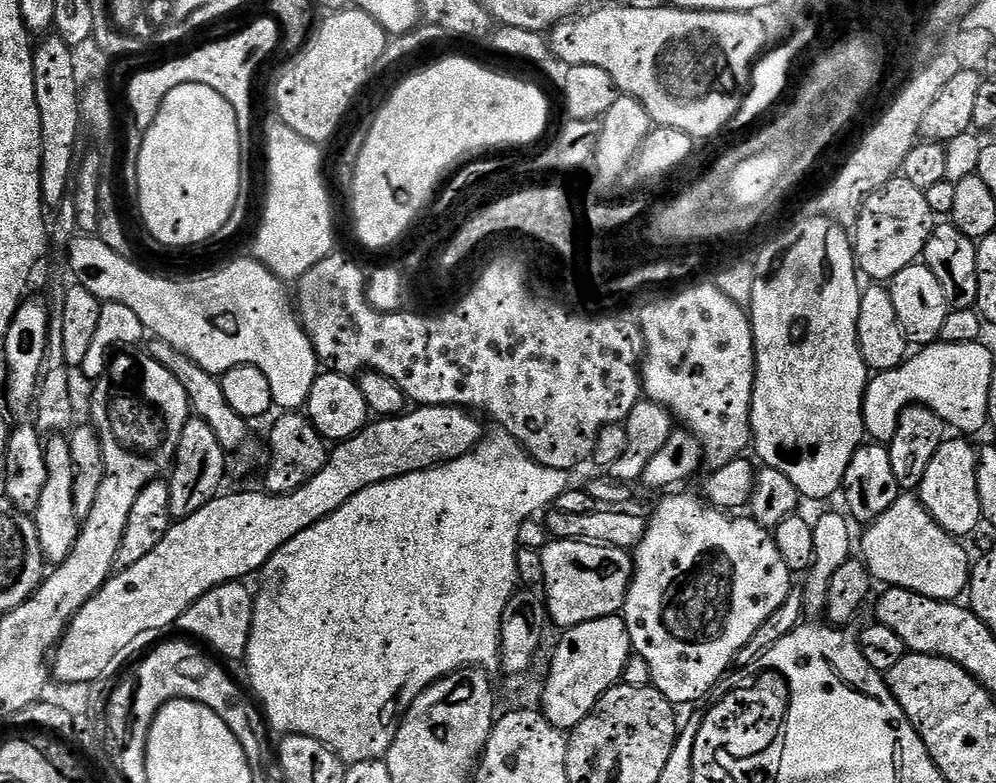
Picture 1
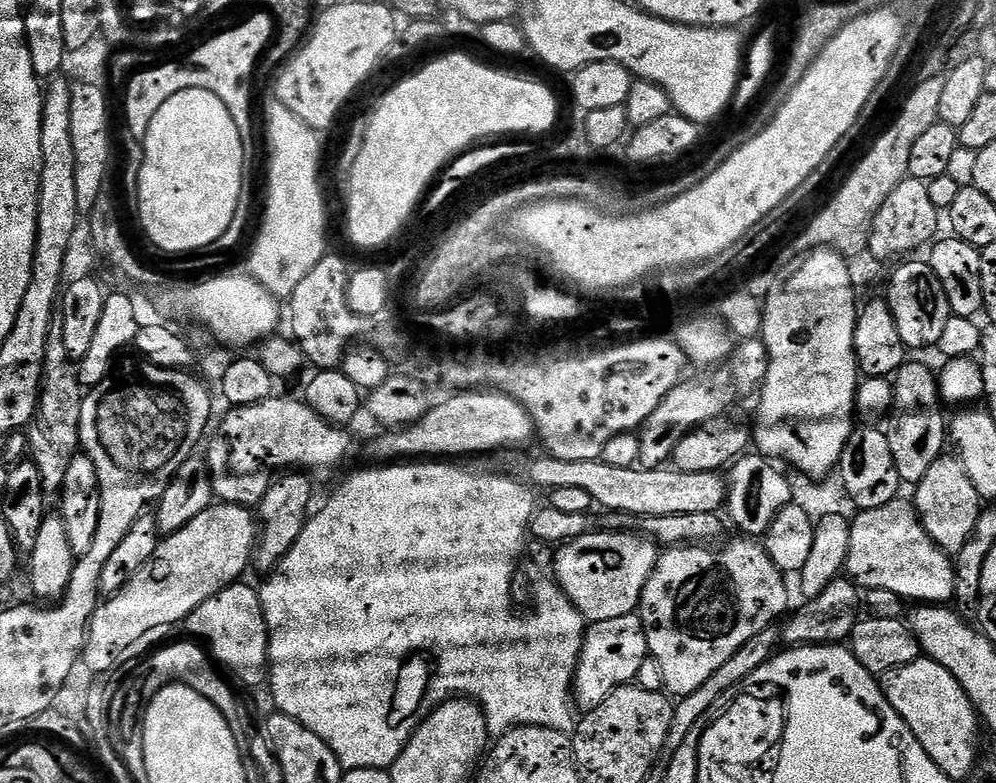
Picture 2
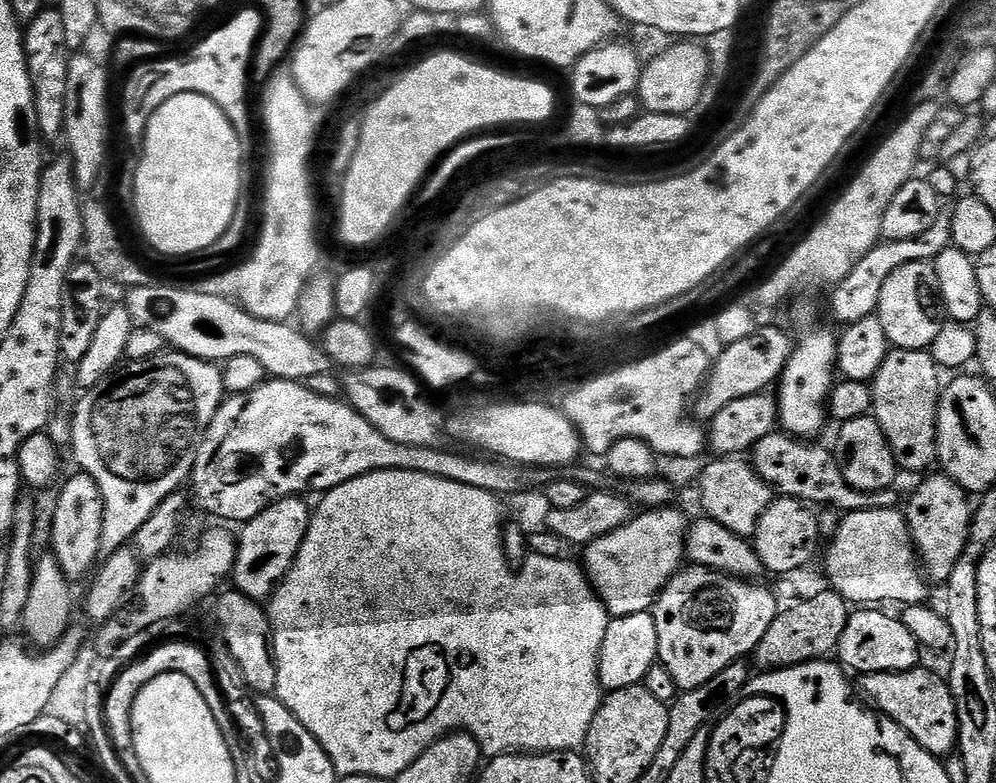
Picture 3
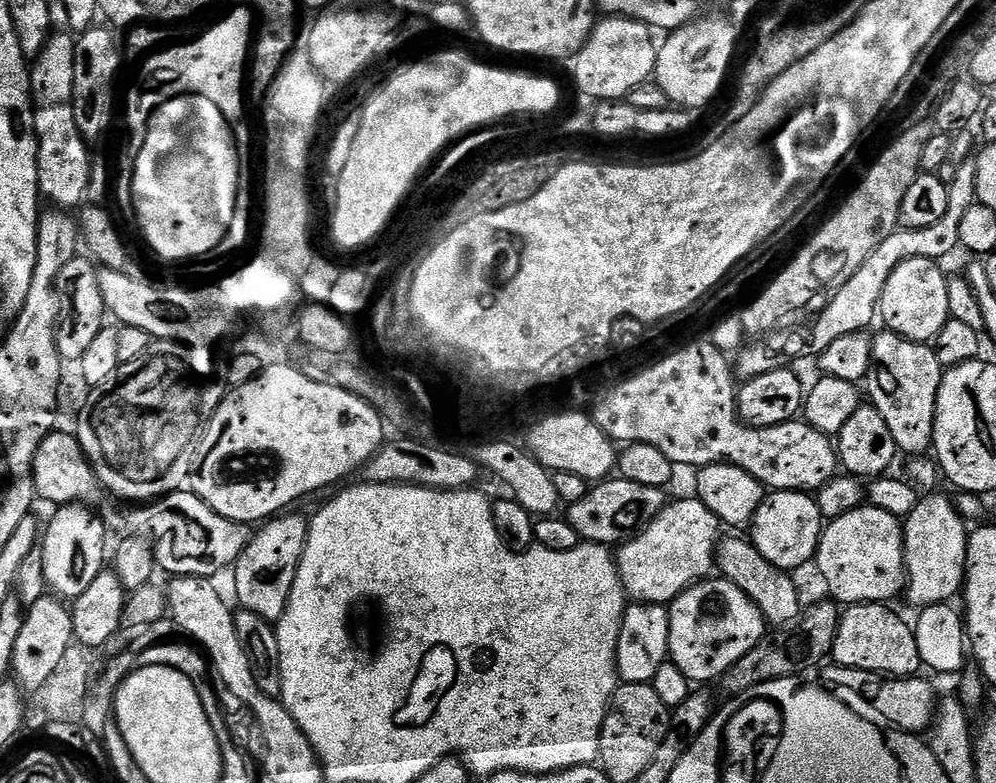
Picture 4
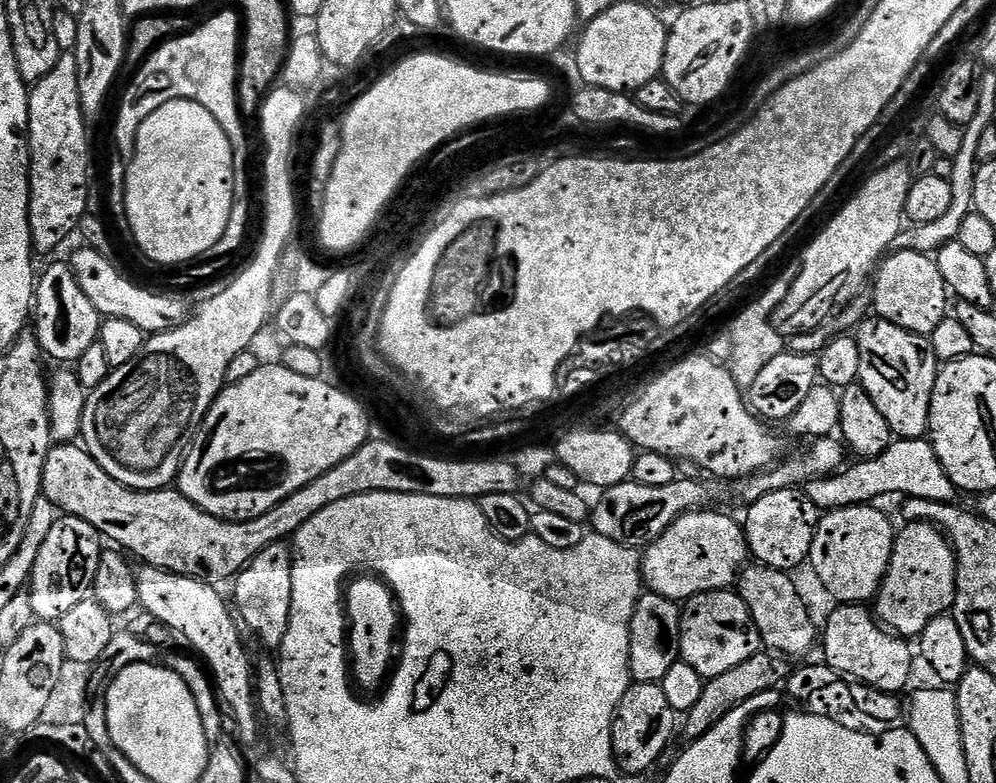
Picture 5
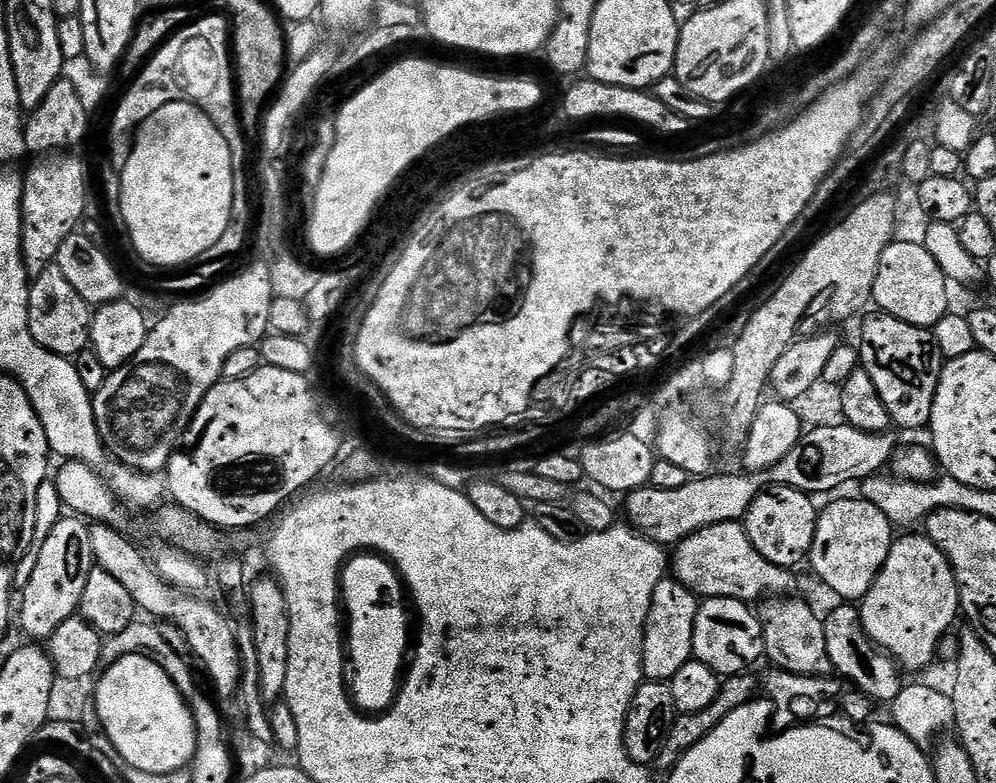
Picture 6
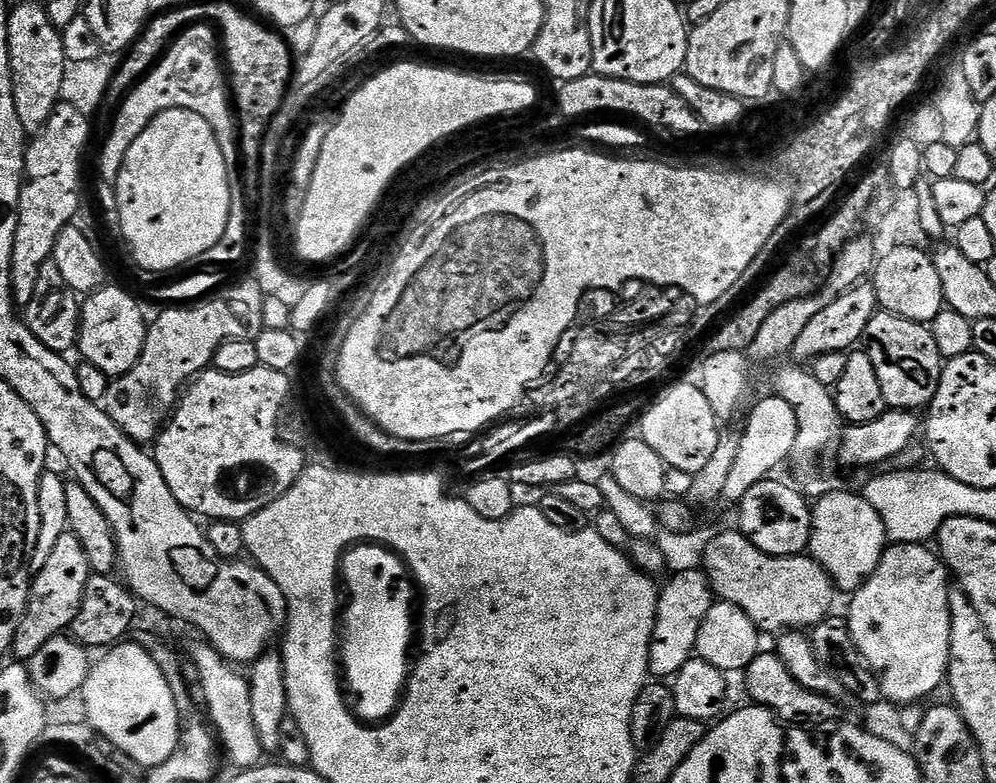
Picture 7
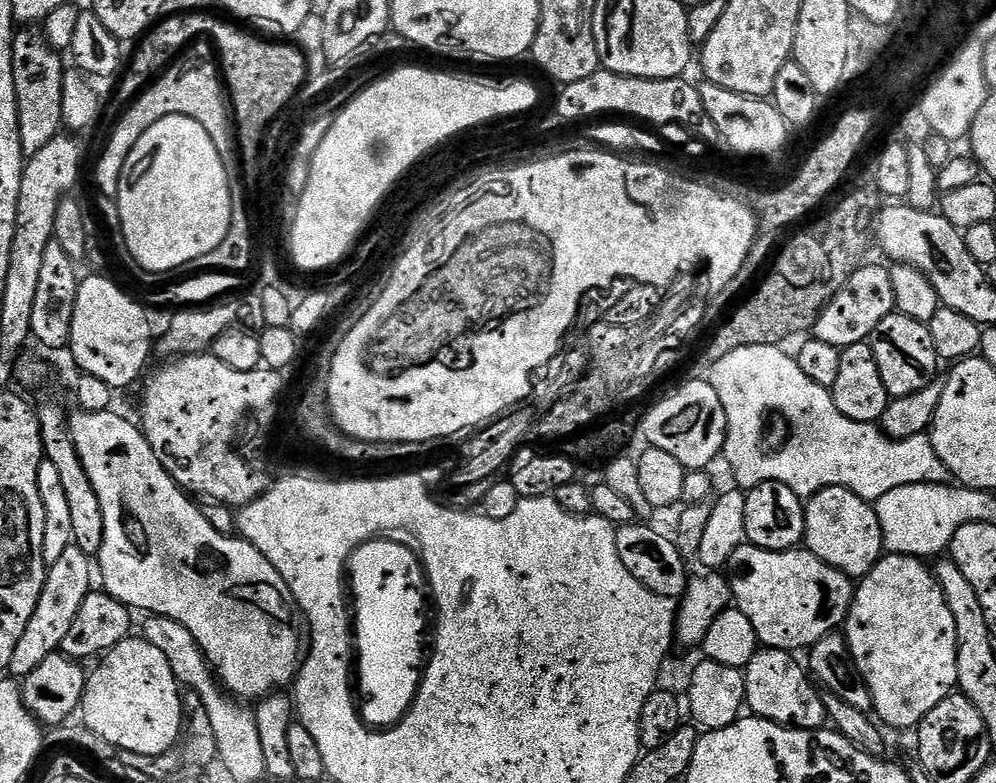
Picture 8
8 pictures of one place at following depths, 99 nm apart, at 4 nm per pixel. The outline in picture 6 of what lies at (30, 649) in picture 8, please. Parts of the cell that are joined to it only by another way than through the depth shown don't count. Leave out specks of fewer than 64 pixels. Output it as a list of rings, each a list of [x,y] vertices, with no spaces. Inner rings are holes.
[[[61,518],[55,528],[52,530],[49,538],[46,539],[46,544],[42,548],[42,554],[38,557],[38,564],[34,569],[33,577],[30,578],[30,582],[22,589],[22,595],[24,595],[24,605],[19,605],[18,608],[18,624],[20,620],[20,624],[25,628],[26,631],[29,632],[30,635],[33,636],[33,641],[36,642],[44,642],[47,641],[53,634],[54,630],[58,630],[58,626],[62,626],[62,622],[66,622],[67,620],[73,619],[77,615],[80,603],[82,602],[82,594],[86,590],[86,582],[90,578],[90,574],[92,573],[94,567],[94,557],[92,555],[92,529],[89,527],[87,523],[83,519],[80,518],[71,518],[72,520],[67,520],[67,518]]]

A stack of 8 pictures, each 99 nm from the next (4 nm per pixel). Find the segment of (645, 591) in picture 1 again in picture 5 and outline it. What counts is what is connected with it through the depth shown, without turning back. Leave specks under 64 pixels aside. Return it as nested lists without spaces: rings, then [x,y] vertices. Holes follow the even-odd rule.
[[[701,591],[683,605],[680,613],[679,659],[694,666],[694,670],[698,670],[698,674],[705,680],[712,680],[718,674],[726,674],[726,670],[746,662],[746,658],[762,648],[754,618],[743,598],[735,591],[728,591]]]

